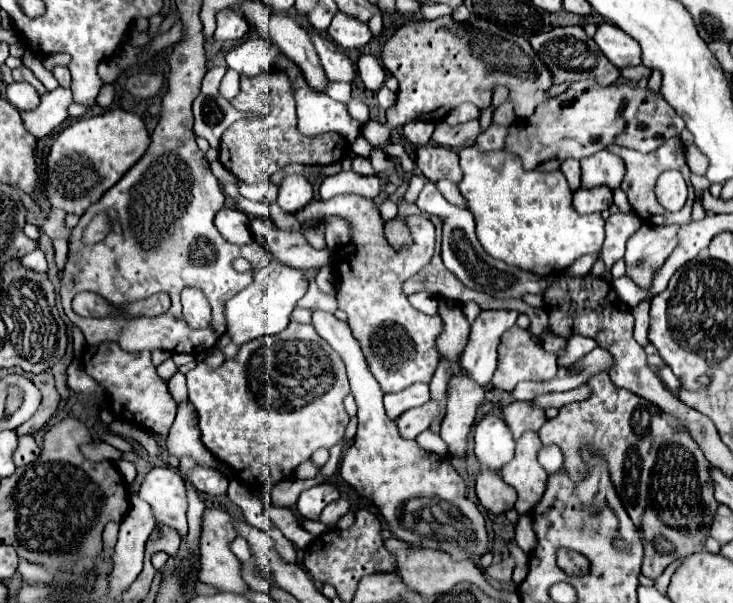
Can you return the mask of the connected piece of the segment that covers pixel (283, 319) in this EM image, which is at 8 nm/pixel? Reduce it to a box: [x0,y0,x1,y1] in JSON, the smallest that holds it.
[225,258,309,346]

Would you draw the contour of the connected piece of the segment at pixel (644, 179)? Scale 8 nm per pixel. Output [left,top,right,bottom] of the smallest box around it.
[607,138,689,222]

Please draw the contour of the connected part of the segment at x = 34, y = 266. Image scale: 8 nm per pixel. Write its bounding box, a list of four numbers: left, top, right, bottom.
[21,248,47,272]

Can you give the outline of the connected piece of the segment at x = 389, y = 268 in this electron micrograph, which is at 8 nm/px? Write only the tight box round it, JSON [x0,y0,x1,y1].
[297,194,443,392]

